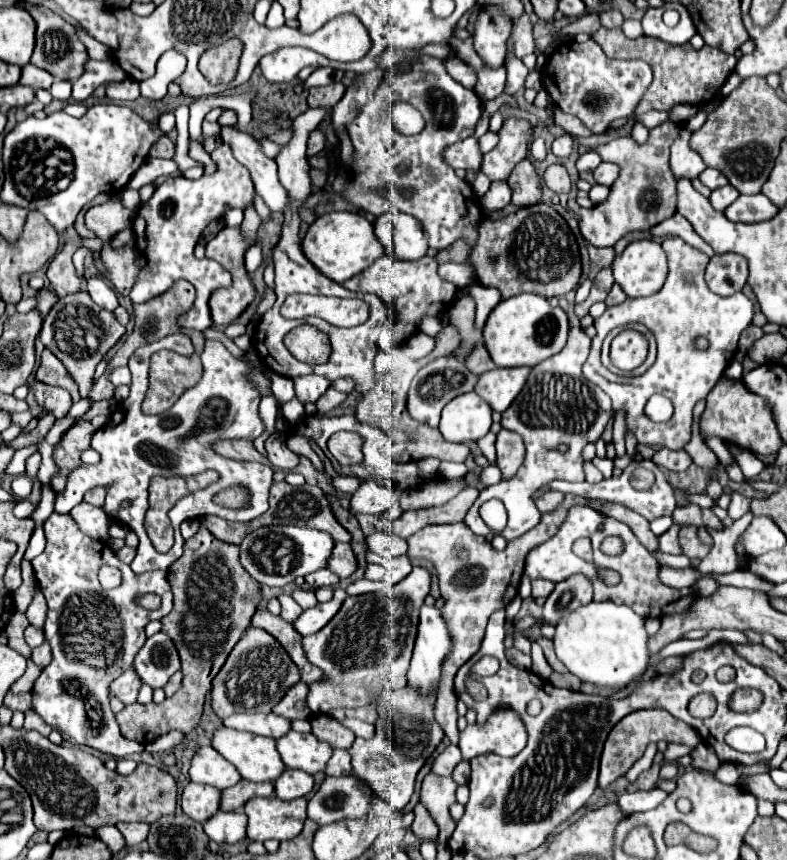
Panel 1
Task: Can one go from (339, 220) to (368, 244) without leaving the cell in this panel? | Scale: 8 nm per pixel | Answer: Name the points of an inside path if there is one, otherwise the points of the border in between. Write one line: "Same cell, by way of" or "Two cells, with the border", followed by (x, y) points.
Same cell, by way of (364, 238)

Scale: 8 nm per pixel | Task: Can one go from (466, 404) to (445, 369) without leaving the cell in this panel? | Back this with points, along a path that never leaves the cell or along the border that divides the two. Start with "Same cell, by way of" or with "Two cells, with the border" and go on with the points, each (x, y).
Two cells, with the border (439, 428), (442, 409), (452, 399), (475, 391)

